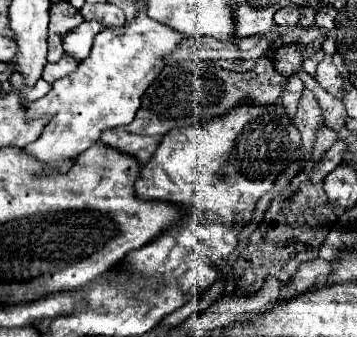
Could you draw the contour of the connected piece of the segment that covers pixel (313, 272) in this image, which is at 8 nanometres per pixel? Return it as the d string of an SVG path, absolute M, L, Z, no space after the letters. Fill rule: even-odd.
M314 259L314 261L308 261L308 263L302 263L296 277L294 277L294 283L296 283L296 289L298 291L306 291L310 289L312 285L316 285L320 279L326 279L332 271L332 265L322 261L322 259Z

